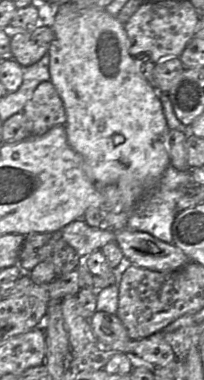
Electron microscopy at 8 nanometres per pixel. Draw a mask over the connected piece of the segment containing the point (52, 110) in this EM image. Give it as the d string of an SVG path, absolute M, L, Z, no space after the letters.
M50 81L37 86L22 112L32 124L32 135L43 135L51 128L66 123L63 102Z

